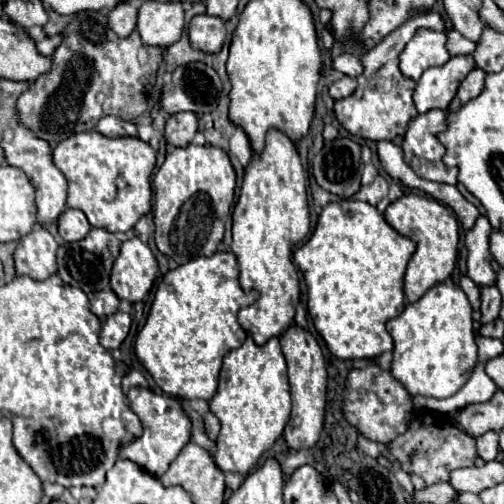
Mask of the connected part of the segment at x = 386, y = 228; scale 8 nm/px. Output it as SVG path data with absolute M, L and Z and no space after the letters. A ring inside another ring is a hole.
M340 199L322 209L312 237L294 251L294 263L302 269L308 287L308 313L312 323L334 357L374 359L392 349L392 337L384 325L404 311L404 273L414 251L416 243L394 231L384 215L370 203Z

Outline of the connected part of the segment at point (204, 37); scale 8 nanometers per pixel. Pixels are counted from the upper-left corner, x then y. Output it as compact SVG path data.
M206 13L196 15L190 21L188 37L190 37L190 45L194 49L204 51L204 53L216 53L216 51L220 51L224 37L226 37L224 21L220 17L212 17Z

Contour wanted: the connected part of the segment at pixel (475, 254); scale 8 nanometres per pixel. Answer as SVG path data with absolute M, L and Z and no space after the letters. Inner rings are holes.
M480 215L470 231L466 231L466 247L468 247L468 277L484 287L496 281L496 275L490 267L492 253L490 253L490 235L492 225L490 221Z

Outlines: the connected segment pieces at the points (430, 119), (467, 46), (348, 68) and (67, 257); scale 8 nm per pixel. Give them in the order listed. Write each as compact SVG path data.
M428 111L428 115L418 115L404 135L404 161L418 171L422 179L436 183L458 183L458 169L446 167L442 157L446 153L444 145L436 139L440 123L444 123L444 111Z
M448 31L448 43L446 43L446 49L452 57L458 57L458 55L472 55L474 49L476 49L476 43L472 43L470 39L462 37L458 31Z
M340 53L340 55L336 55L334 61L332 61L332 67L336 71L348 75L348 77L358 77L364 71L360 59L356 55L352 55L352 53Z
M98 227L90 229L90 233L76 243L64 243L56 255L60 279L72 287L80 287L84 293L108 289L110 269L120 253L120 245L122 245L122 241L114 233L110 233L106 229L98 229Z

